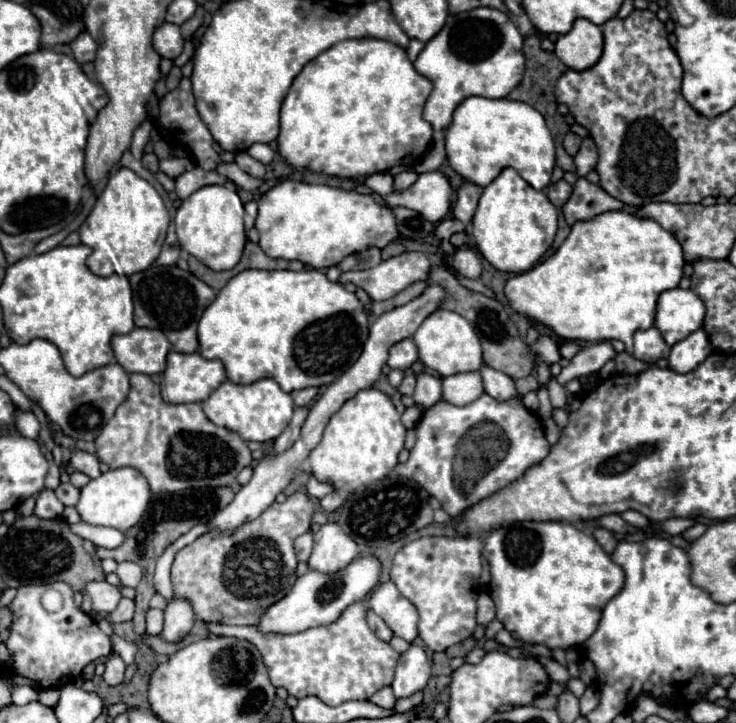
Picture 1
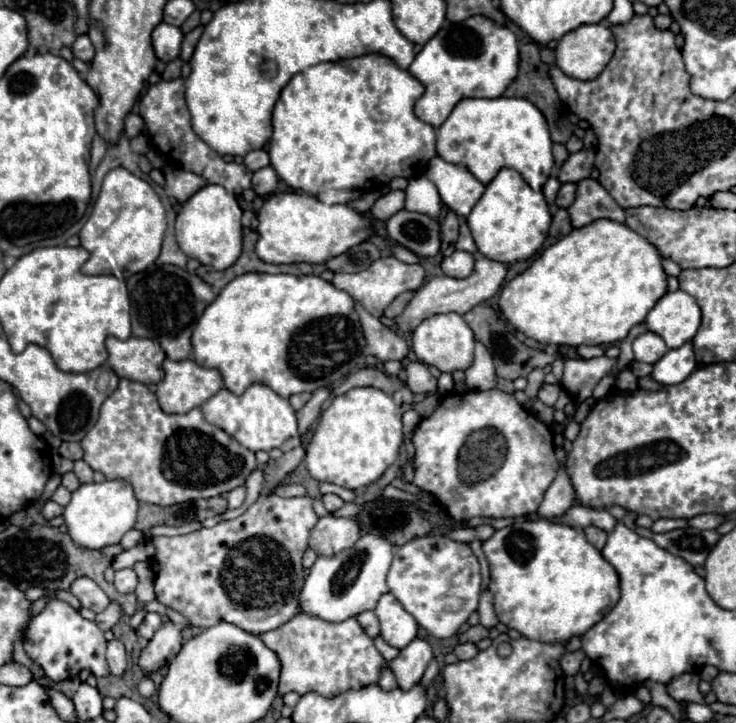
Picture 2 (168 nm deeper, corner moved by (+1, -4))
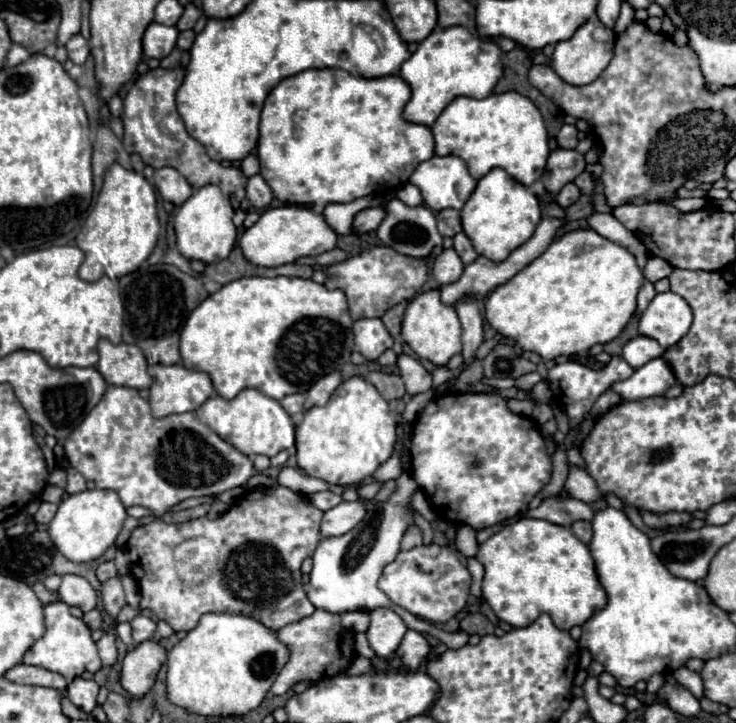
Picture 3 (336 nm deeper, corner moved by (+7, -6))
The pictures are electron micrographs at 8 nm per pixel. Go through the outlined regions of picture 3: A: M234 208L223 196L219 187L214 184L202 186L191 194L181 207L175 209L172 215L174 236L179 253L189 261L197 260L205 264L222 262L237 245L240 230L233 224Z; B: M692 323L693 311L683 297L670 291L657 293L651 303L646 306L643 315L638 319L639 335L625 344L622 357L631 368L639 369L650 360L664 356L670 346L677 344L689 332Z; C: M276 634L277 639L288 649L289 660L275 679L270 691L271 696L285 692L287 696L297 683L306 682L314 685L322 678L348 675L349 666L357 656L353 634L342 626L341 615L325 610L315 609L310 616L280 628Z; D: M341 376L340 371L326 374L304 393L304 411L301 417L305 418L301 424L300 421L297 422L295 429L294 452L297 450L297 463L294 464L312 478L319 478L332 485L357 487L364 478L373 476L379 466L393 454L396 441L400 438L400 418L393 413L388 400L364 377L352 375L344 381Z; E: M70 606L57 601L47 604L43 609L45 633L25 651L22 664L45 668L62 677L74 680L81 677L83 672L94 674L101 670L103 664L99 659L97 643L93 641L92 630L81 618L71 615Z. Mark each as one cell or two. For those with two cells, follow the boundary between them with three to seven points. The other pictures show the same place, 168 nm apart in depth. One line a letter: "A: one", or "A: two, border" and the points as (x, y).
A: one
B: two, border (639, 335), (651, 337), (665, 351)
C: one
D: two, border (344, 381), (332, 392), (323, 405), (315, 405), (304, 411)
E: one

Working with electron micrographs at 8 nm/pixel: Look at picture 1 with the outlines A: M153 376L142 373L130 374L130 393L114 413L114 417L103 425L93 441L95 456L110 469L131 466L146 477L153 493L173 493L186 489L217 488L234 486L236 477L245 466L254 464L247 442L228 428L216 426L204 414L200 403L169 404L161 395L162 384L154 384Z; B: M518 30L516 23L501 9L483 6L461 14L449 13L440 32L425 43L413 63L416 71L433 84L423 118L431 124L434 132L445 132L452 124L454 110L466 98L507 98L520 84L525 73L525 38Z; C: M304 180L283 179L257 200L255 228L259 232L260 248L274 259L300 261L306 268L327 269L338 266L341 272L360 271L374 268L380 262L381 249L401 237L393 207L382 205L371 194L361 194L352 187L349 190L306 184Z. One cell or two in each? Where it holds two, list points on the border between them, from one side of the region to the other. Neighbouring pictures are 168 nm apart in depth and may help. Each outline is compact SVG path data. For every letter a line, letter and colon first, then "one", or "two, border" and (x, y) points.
A: one
B: one
C: two, border (380, 249), (378, 247), (368, 247), (351, 253), (336, 265)

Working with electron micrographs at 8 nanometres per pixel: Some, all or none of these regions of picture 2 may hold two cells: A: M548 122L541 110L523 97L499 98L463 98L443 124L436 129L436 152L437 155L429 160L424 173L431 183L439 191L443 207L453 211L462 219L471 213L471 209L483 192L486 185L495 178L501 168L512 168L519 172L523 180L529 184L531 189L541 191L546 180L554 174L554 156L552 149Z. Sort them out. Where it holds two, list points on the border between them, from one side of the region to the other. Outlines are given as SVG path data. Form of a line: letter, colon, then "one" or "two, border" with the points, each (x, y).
A: two, border (437, 155), (446, 161), (464, 165), (485, 185)

